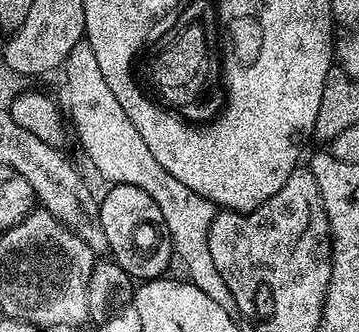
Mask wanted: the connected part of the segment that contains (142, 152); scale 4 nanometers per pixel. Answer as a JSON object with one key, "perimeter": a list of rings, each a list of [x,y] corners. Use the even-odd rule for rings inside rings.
{"perimeter":[[[84,38],[73,46],[67,55],[65,73],[67,72],[67,108],[69,124],[79,135],[79,144],[91,164],[107,179],[108,185],[128,184],[137,186],[137,190],[145,190],[153,202],[157,202],[157,210],[161,210],[161,218],[165,218],[165,226],[171,235],[171,247],[174,255],[183,263],[186,279],[197,286],[197,290],[205,290],[217,306],[229,313],[235,312],[233,294],[229,294],[229,286],[225,286],[217,265],[209,255],[209,226],[213,222],[217,205],[201,198],[189,186],[177,182],[157,158],[147,149],[145,138],[137,134],[137,126],[129,122],[129,114],[125,114],[123,104],[117,102],[113,90],[105,86],[103,62],[100,56],[93,54],[93,46]]]}

